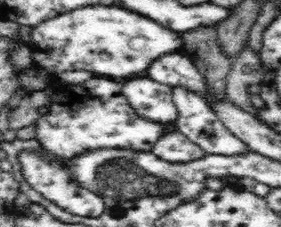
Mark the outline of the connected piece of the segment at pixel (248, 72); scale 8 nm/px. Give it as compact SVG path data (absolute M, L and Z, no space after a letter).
M248 44L239 55L235 56L233 66L225 78L227 81L227 98L245 112L253 116L257 115L257 107L251 103L247 88L250 84L261 82L263 76L265 76L263 64Z

